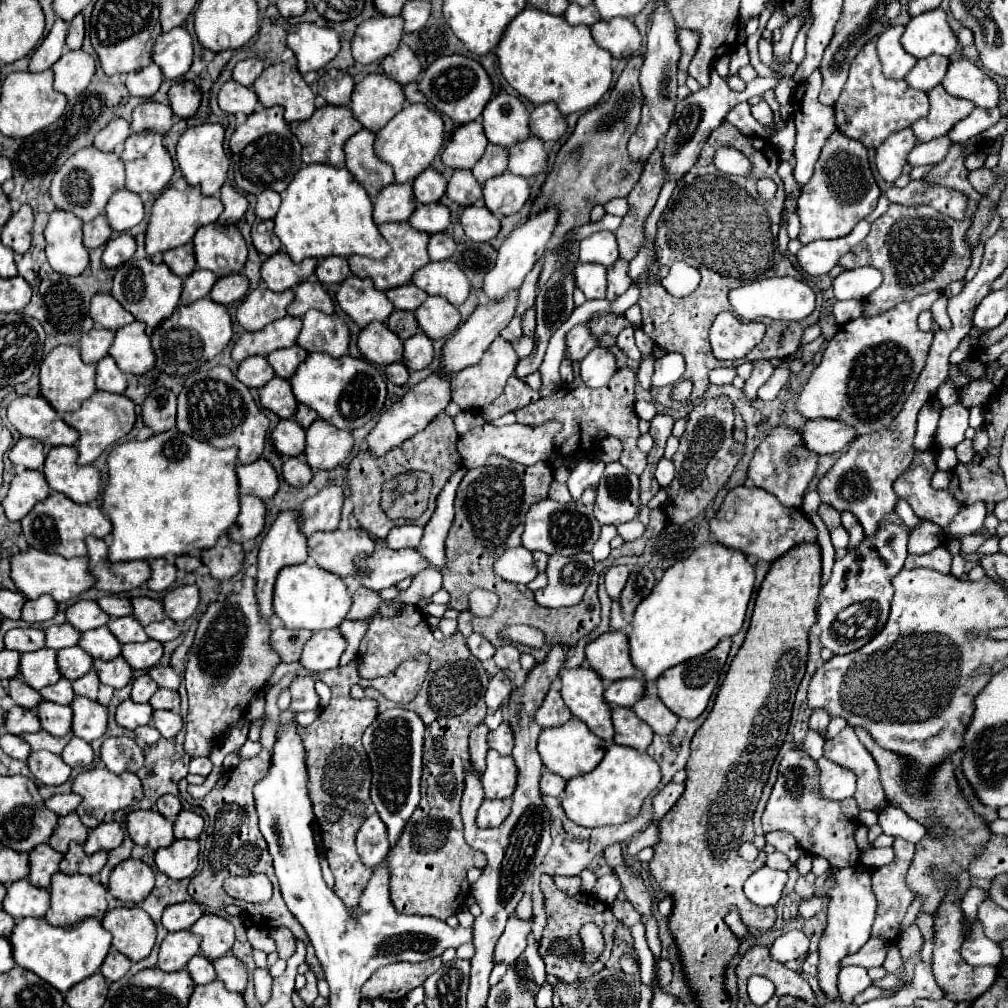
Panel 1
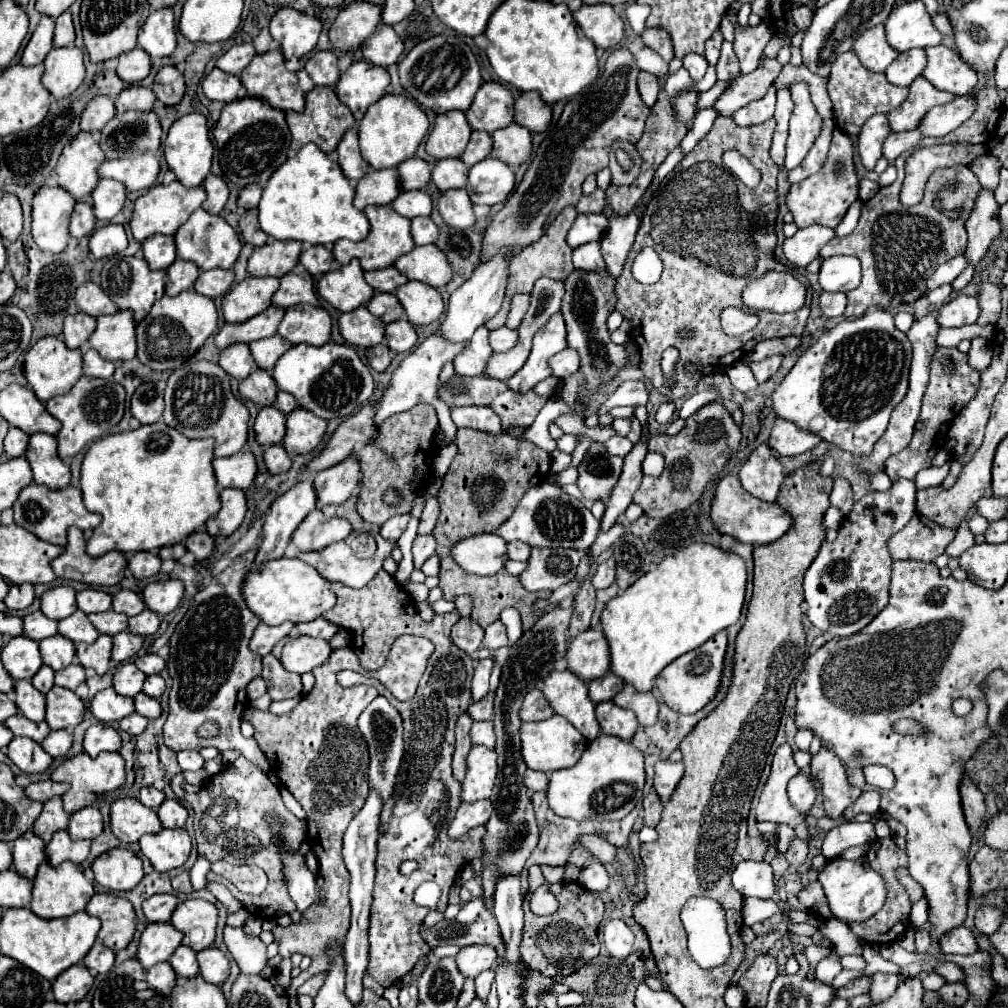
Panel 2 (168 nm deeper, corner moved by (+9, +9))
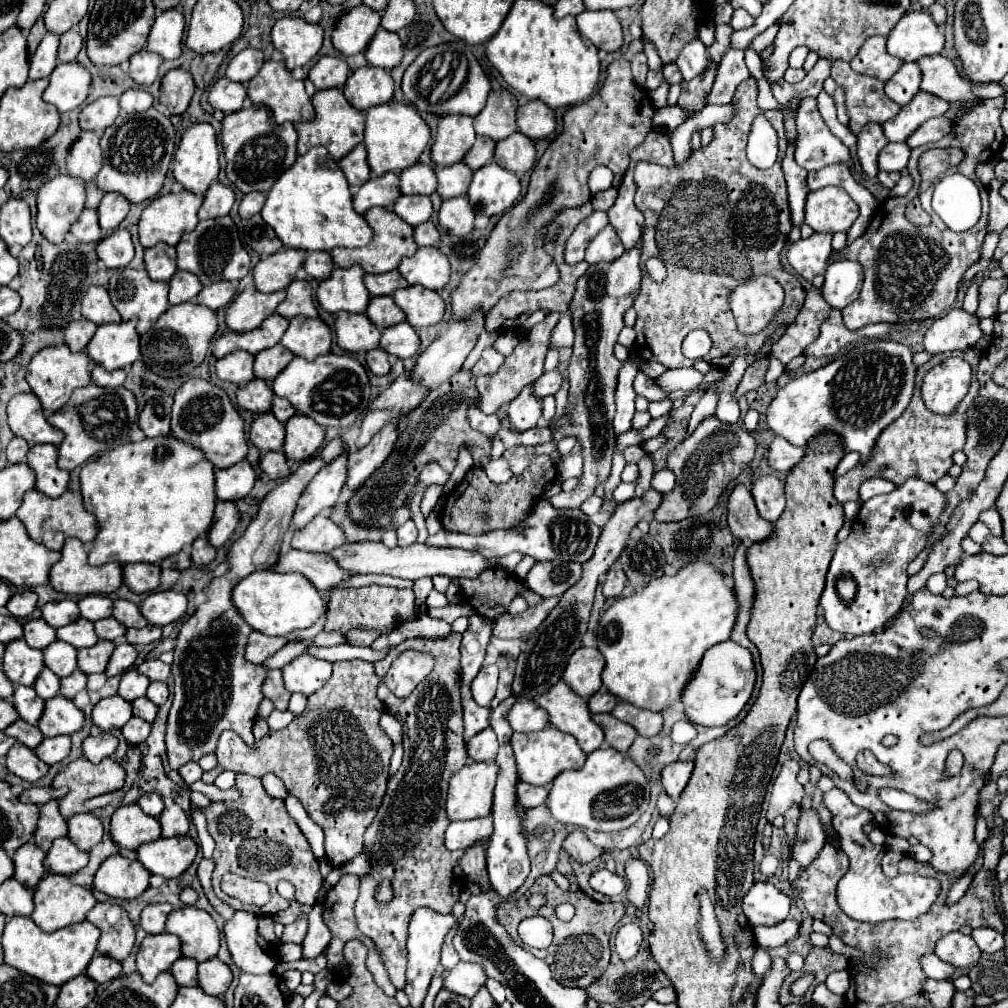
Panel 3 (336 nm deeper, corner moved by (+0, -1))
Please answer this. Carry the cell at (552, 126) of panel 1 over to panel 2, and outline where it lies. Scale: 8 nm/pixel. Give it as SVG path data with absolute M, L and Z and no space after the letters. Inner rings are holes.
M537 91L523 93L515 101L515 123L527 127L531 133L541 133L551 123L551 107L543 103Z

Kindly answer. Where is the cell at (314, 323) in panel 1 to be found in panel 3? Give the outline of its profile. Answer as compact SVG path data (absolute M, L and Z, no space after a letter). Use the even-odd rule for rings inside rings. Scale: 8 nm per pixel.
M292 317L280 343L294 355L314 359L318 355L330 353L330 341L330 329L322 319Z

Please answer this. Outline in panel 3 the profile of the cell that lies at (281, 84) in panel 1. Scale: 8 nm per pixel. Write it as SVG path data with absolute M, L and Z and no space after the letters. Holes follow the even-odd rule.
M266 61L260 73L248 83L248 97L254 105L264 105L270 109L276 123L296 123L296 121L312 121L314 109L308 93L304 91L304 81L292 77L282 61Z

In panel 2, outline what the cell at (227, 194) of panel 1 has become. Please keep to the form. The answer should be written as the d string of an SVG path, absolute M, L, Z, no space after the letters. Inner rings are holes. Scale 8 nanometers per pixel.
M209 175L205 179L203 187L207 191L207 199L205 199L205 203L201 207L205 211L209 211L209 213L221 213L225 203L227 203L227 197L229 197L227 183L221 177L217 177L217 175Z

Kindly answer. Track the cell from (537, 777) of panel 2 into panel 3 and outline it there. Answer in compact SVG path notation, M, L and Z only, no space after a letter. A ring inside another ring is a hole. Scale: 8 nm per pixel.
M518 781L516 785L516 795L520 797L520 805L524 809L530 809L530 807L538 807L538 805L544 805L546 799L548 799L548 789L546 787L536 787L536 785L528 785L528 783L522 783Z

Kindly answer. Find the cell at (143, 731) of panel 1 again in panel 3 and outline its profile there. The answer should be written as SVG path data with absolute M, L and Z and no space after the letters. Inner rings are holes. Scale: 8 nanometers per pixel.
M132 717L132 721L128 721L120 731L122 731L122 735L126 737L126 741L130 741L130 743L140 743L140 741L144 741L144 739L148 737L148 733L150 733L150 723Z

